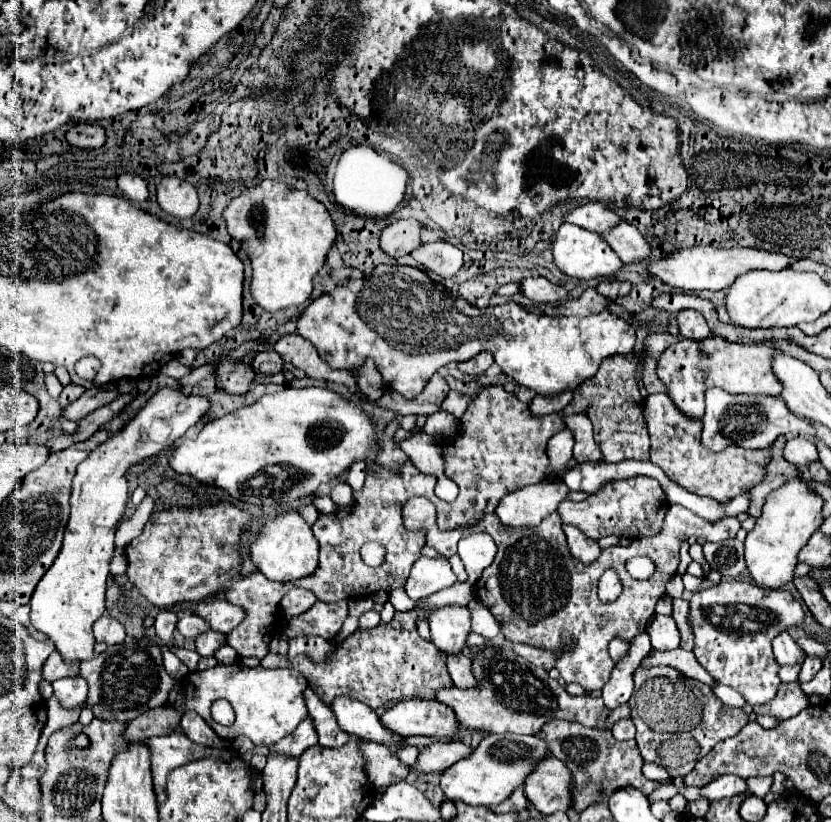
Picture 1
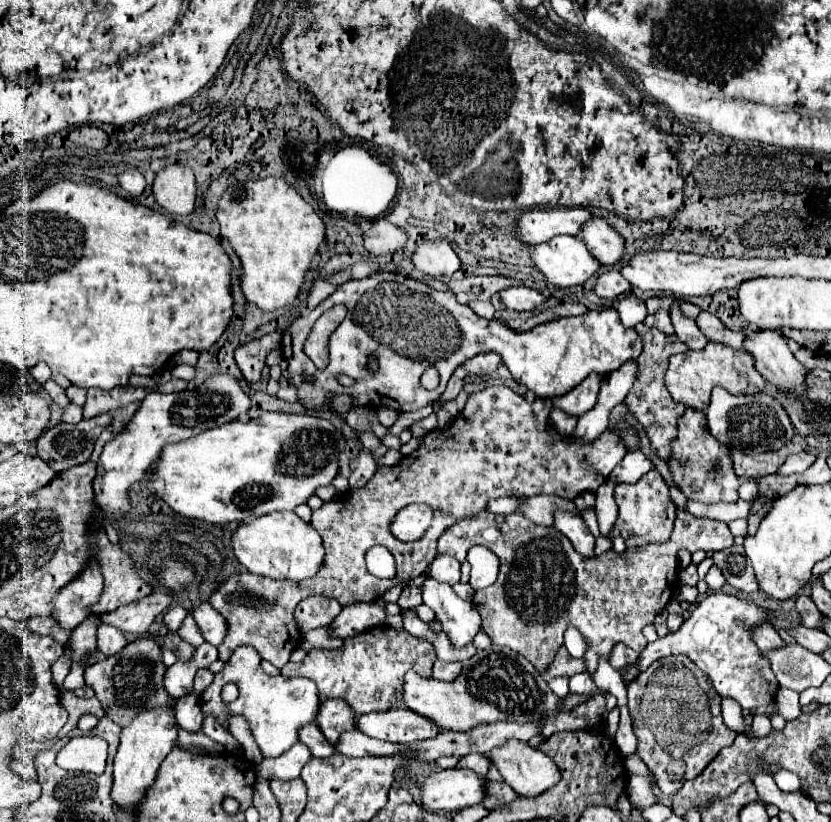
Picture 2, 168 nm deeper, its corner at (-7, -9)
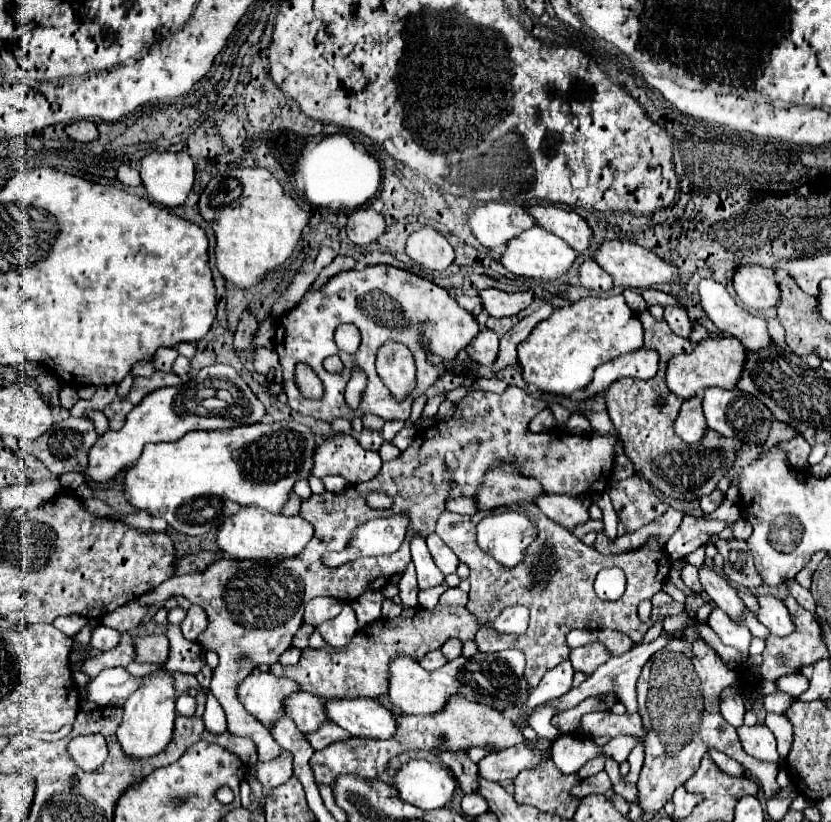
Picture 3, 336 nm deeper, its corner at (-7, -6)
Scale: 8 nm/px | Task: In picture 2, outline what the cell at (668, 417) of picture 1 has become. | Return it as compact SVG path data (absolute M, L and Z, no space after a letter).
M687 407L677 421L677 437L671 441L671 455L669 455L669 471L677 487L685 493L689 501L699 501L705 505L713 505L719 501L735 503L739 499L739 477L733 469L733 459L729 449L721 445L715 437L709 435L707 419L701 411Z

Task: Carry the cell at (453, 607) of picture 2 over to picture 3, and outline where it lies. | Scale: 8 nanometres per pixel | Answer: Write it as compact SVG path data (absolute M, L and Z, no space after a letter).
M415 534L411 538L411 556L413 556L415 568L417 568L417 580L419 580L421 590L437 586L437 584L443 582L443 574L435 566L433 558L429 554L429 548L425 544L425 538L421 534Z

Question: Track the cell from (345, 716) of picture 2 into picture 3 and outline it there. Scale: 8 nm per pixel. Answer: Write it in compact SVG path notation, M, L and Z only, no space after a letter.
M301 690L285 698L285 712L301 732L313 732L327 720L321 698Z

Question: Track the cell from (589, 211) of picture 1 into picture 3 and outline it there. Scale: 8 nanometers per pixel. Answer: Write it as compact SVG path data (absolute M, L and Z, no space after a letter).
M489 202L475 206L467 212L467 224L471 234L489 250L501 252L505 244L535 226L535 220L523 206L511 206L505 202Z

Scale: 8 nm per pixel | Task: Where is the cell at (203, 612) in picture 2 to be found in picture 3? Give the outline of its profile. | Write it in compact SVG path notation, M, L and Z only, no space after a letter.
M191 606L187 610L185 620L181 622L181 632L187 640L195 640L203 630L207 628L207 614L201 610L201 606Z

